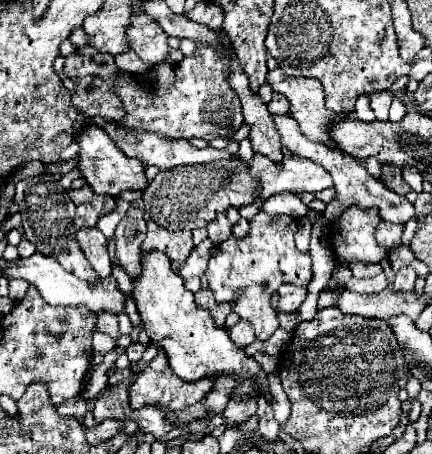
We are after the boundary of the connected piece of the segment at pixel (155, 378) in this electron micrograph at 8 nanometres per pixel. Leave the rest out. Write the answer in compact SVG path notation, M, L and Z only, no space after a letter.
M160 349L158 355L148 363L148 367L132 383L132 387L130 387L130 405L134 409L138 409L142 405L158 403L158 405L170 407L172 411L178 411L178 409L184 409L184 407L190 407L190 405L202 401L206 397L206 393L212 391L214 383L216 383L216 379L198 379L198 383L184 383L184 381L176 379L176 375L172 375L172 369L168 367L168 357Z

